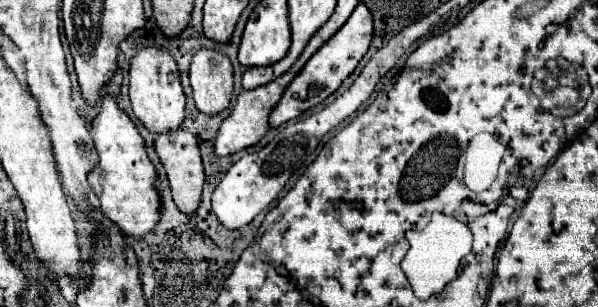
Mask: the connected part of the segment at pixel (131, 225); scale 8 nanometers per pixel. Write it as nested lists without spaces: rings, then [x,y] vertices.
[[[103,97],[101,113],[93,119],[93,141],[99,153],[97,167],[89,173],[89,183],[101,203],[105,217],[121,229],[121,233],[143,239],[159,223],[159,177],[147,157],[145,141],[141,139],[135,123],[117,107],[113,97]]]

